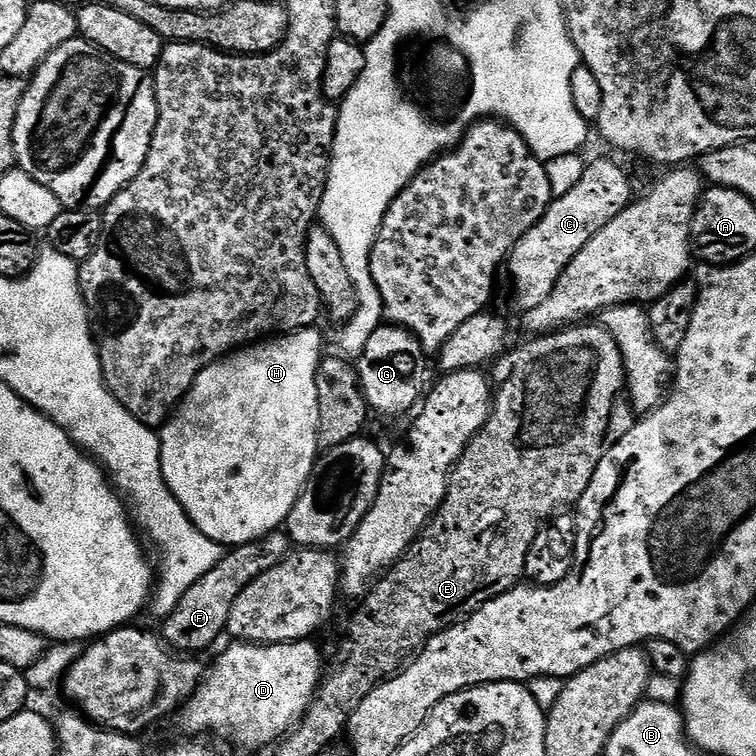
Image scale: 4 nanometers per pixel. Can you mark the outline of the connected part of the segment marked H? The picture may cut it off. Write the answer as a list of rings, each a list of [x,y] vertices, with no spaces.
[[[315,327],[302,328],[298,332],[286,332],[271,338],[264,338],[257,343],[237,348],[235,352],[230,352],[221,360],[216,360],[210,366],[206,366],[198,374],[198,378],[194,378],[184,399],[176,405],[176,411],[159,429],[162,474],[166,478],[166,486],[170,486],[174,498],[178,498],[178,502],[184,507],[186,514],[194,522],[194,526],[202,530],[206,538],[225,546],[254,542],[254,538],[262,538],[267,532],[277,531],[287,521],[294,502],[300,497],[300,491],[303,490],[304,483],[308,481],[318,455],[316,435],[320,429],[320,415],[318,414],[316,371],[322,359],[322,351],[320,352],[320,336],[316,331]]]

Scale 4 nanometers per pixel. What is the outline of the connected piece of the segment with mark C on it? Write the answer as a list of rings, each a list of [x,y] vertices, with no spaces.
[[[596,160],[576,180],[569,192],[553,199],[544,217],[512,247],[506,261],[506,272],[512,275],[512,288],[527,302],[545,300],[554,290],[562,270],[566,270],[573,258],[610,222],[628,207],[634,199],[628,176],[612,160]]]

